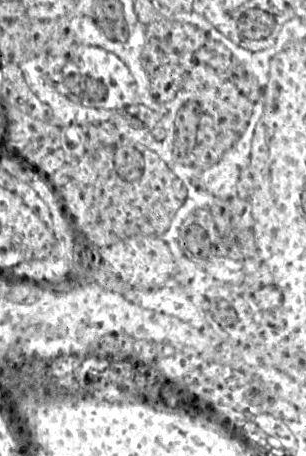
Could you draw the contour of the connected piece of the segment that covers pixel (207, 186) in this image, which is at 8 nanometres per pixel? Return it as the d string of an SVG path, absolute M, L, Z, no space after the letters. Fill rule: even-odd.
M260 99L254 104L252 116L248 127L235 145L215 165L209 168L196 168L176 162L172 155L171 133L166 132L166 138L162 141L153 141L148 149L155 152L182 181L186 188L186 198L182 206L177 210L162 240L168 245L175 259L183 257L184 253L179 245L179 230L184 219L196 209L210 209L216 201L228 200L237 196L237 181L243 169L249 167L251 160L251 145L256 125L264 112L264 102Z

